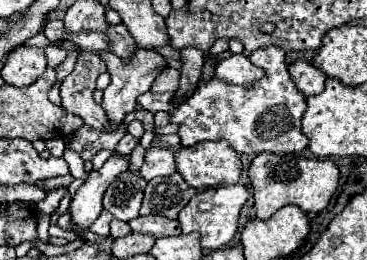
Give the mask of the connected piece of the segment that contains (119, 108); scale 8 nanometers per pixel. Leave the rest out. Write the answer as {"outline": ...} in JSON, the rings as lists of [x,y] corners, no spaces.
{"outline":[[[107,51],[107,57],[105,57],[105,65],[107,65],[107,71],[111,75],[111,83],[109,87],[103,91],[103,103],[101,107],[107,111],[109,115],[109,121],[111,121],[111,129],[117,127],[125,113],[129,111],[135,111],[137,107],[137,97],[147,93],[153,85],[153,81],[161,75],[161,71],[167,67],[165,63],[165,57],[157,51],[139,51],[135,53],[135,63],[123,63],[121,59],[115,59],[115,55],[111,55],[111,51]]]}

